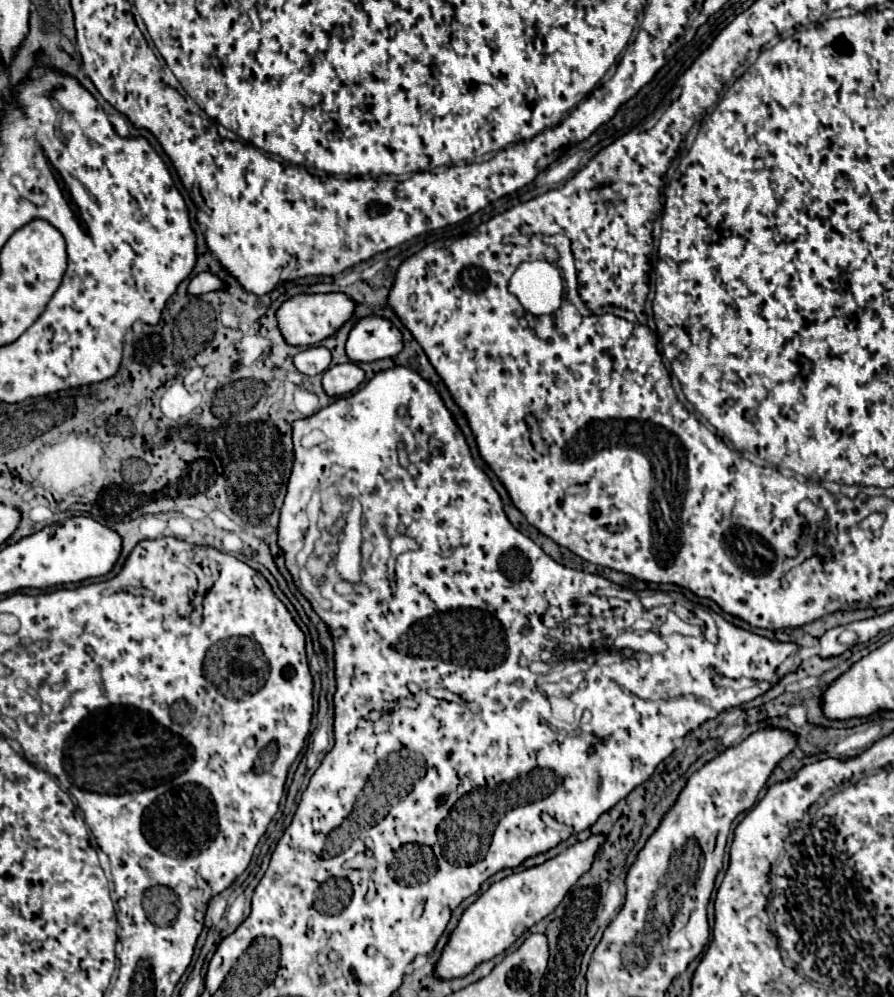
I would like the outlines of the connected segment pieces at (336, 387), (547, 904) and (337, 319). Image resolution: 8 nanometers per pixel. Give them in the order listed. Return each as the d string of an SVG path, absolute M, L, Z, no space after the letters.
M352 362L330 366L322 376L322 388L330 398L342 398L358 388L364 380L364 370Z
M592 834L590 838L576 842L574 846L566 848L562 854L546 860L540 866L526 868L500 882L494 882L474 904L464 910L456 930L450 936L448 946L442 952L440 962L436 964L436 974L440 978L460 978L464 974L470 974L480 962L486 962L510 948L514 940L518 940L528 928L532 928L536 922L558 908L576 880L592 868L596 852L604 842L606 834Z
M308 294L286 300L278 310L280 332L292 346L310 346L334 334L354 312L354 302L346 294Z

